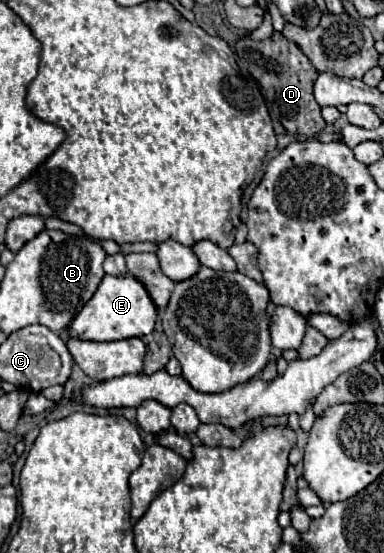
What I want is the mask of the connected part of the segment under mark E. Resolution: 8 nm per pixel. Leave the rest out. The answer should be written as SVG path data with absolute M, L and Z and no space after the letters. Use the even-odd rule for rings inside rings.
M130 274L124 276L104 276L102 284L98 286L96 294L90 302L82 308L78 318L70 324L68 334L80 340L96 340L96 342L112 342L112 340L126 340L126 338L142 338L148 336L158 318L158 308L144 288L144 284Z

